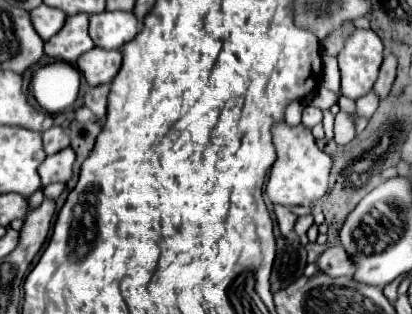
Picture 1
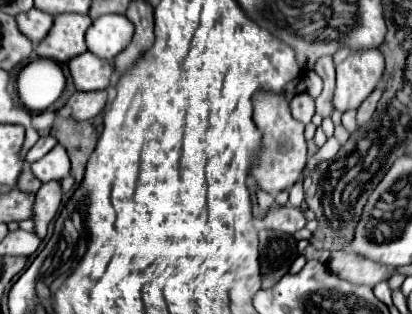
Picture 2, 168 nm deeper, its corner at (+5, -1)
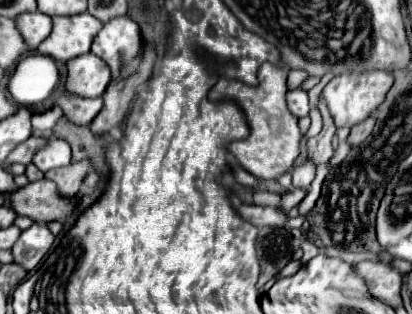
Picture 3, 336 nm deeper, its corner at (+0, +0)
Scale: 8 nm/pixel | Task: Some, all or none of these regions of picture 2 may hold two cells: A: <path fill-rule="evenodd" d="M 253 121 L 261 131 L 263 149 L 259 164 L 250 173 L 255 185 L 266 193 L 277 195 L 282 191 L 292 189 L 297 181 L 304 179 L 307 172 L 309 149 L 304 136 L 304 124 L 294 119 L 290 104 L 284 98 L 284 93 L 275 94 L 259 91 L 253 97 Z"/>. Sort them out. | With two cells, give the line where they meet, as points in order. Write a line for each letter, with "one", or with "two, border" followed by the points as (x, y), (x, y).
A: one

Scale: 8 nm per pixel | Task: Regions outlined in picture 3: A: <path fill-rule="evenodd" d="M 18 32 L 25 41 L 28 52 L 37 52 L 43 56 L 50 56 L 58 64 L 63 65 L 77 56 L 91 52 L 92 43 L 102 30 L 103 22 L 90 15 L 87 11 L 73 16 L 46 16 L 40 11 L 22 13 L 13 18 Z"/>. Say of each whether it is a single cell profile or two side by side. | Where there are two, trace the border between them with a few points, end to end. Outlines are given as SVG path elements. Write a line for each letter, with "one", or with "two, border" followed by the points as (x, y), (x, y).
A: two, border (51, 17), (51, 30), (37, 46), (36, 51)

